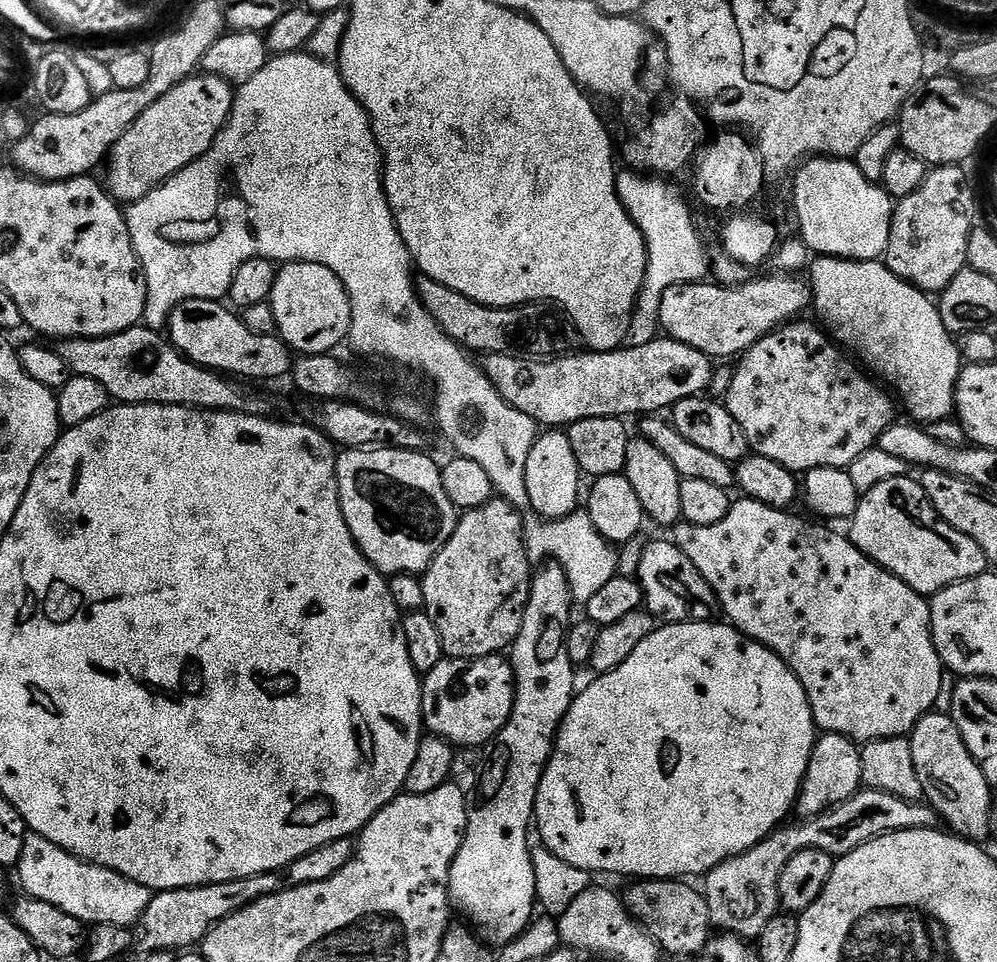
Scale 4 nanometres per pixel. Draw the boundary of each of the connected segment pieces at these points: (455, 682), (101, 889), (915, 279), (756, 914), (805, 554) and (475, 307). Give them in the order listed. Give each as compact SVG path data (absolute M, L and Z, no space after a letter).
M500 654L477 660L445 658L422 680L425 729L461 749L479 749L489 744L508 724L515 697L516 675L511 659Z
M29 831L26 842L22 842L19 872L20 884L24 887L23 895L33 896L42 902L50 902L50 906L66 910L66 914L78 918L88 926L113 924L131 929L139 925L146 906L150 906L154 895L152 889L133 880L127 880L114 870L80 860L74 854L62 850L62 846L54 846L54 842L42 838L33 831Z
M941 164L933 167L922 186L909 196L899 197L892 210L892 225L890 226L890 242L884 251L882 260L888 269L907 284L913 284L922 292L939 294L956 275L965 268L968 262L968 243L973 228L977 227L976 192L968 181L965 169L959 164Z
M861 787L859 792L846 798L846 802L835 804L827 812L801 819L796 823L800 824L789 823L777 828L765 840L758 842L758 846L724 860L703 877L702 891L706 906L710 906L713 929L730 936L739 936L741 940L759 941L762 930L766 930L770 923L770 918L774 918L781 911L778 882L782 870L786 870L786 862L790 862L794 854L813 848L839 858L888 832L936 828L938 817L927 803Z
M740 498L732 505L732 509L722 518L722 522L716 522L714 526L694 526L683 522L671 529L670 535L676 544L668 540L656 540L653 544L645 543L641 554L641 566L638 579L644 591L644 608L661 625L665 624L686 624L689 620L711 621L716 612L716 596L724 607L727 619L733 628L749 636L751 640L757 640L762 646L766 646L802 682L806 690L806 698L810 702L810 710L814 722L821 729L833 732L839 736L846 736L856 741L857 745L863 746L872 740L885 740L895 736L907 737L912 727L927 716L929 712L937 707L936 699L944 688L944 676L946 669L940 661L938 650L932 641L932 623L930 622L930 604L920 593L915 592L902 578L898 578L893 572L887 572L882 566L878 566L858 546L854 546L847 535L835 532L835 527L819 528L800 516L791 516L791 511L783 508L771 508L757 500Z
M417 275L415 281L416 295L420 297L422 306L426 306L430 318L434 318L438 322L438 326L442 326L442 330L451 340L463 344L469 353L477 354L476 352L480 352L481 357L486 357L506 352L519 354L526 360L551 360L557 356L569 355L575 349L572 347L578 344L578 333L571 319L559 307L553 306L551 303L533 302L515 304L509 308L491 308L466 298L466 294L462 294L429 276Z

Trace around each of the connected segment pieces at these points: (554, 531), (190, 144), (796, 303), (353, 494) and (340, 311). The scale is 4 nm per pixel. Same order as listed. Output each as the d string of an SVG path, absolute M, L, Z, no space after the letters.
M586 510L574 511L561 520L529 515L524 521L524 545L528 547L529 560L555 562L562 566L568 585L572 587L573 601L580 606L587 605L588 600L617 575L617 549L598 534Z
M197 74L174 86L170 94L158 98L158 102L154 102L154 106L150 106L150 110L146 110L146 114L142 114L142 118L138 118L134 126L130 126L130 130L126 130L126 134L118 138L118 142L112 147L106 161L108 191L120 202L141 200L146 198L146 194L150 194L155 188L167 182L170 177L176 176L186 166L190 166L198 157L210 150L216 136L224 129L228 115L232 113L233 99L233 85L227 84L217 76Z
M775 274L776 276L764 276L761 280L749 278L741 283L725 286L720 282L701 282L698 284L683 284L682 286L670 286L666 294L662 294L662 332L669 340L677 340L686 346L694 346L702 354L709 358L716 356L733 356L739 358L748 351L754 342L766 338L783 324L791 324L797 318L809 311L812 303L812 290L807 283L804 284L796 274Z
M349 448L336 457L336 481L342 514L354 542L362 554L385 577L415 576L427 572L430 562L450 542L458 519L458 510L442 487L441 465L424 452L407 452L397 448Z
M288 262L276 273L270 301L281 340L293 353L323 356L335 353L336 347L347 341L352 325L352 303L338 274L321 264Z

